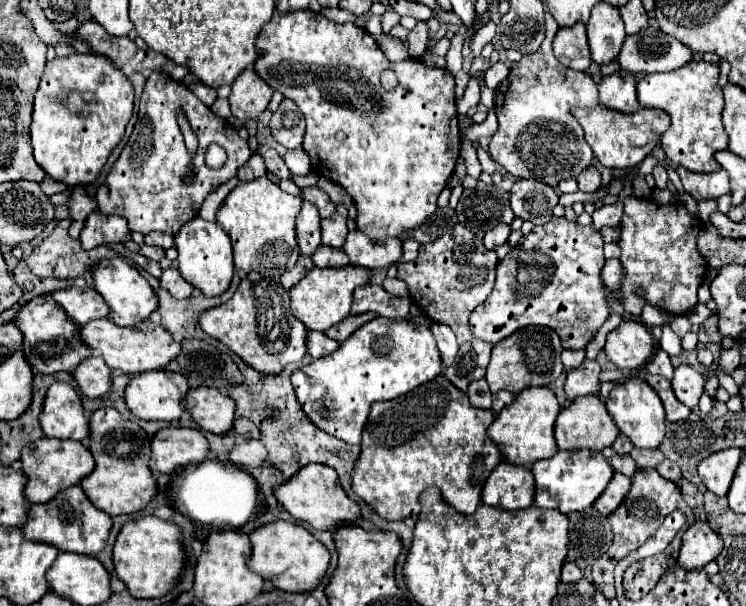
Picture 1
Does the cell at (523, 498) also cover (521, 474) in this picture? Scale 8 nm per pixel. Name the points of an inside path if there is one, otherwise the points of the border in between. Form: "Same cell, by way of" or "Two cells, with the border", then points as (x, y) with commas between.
Same cell, by way of (526, 485), (526, 474)

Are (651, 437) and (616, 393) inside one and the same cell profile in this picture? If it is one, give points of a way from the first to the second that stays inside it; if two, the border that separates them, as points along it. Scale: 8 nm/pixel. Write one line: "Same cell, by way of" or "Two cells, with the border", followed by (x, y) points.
Same cell, by way of (648, 423), (627, 416)

